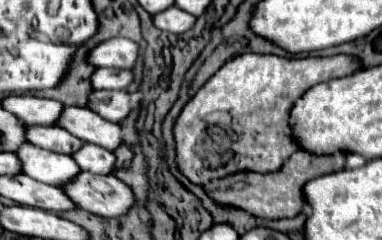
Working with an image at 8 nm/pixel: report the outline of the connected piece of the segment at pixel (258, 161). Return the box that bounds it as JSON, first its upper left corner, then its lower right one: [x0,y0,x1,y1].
[175,53,359,185]

